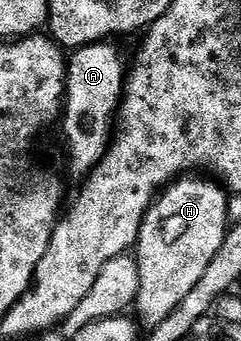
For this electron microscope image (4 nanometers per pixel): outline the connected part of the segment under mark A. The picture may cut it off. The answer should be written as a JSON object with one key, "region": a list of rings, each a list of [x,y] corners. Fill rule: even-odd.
{"region":[[[113,43],[84,45],[68,58],[65,75],[65,100],[59,130],[65,136],[69,169],[78,179],[92,173],[109,148],[115,129],[115,112],[125,88],[127,61]]]}

